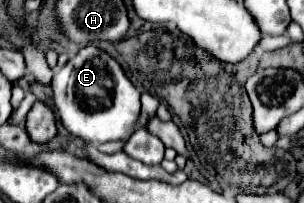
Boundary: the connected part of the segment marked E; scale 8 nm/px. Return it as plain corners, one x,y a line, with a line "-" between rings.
94,46
82,48
74,58
60,68
50,84
52,108
70,136
82,138
88,144
122,140
126,142
138,128
140,92
126,78
124,70
106,52

